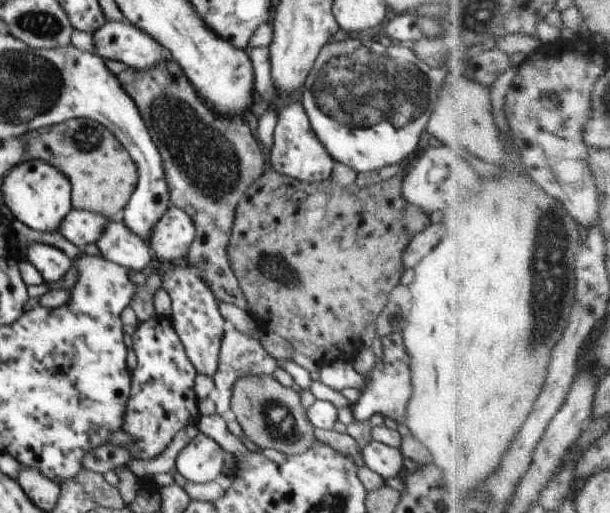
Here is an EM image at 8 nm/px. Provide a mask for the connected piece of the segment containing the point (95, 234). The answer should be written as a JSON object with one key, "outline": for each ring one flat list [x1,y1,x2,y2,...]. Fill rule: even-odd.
{"outline":[[73,208,63,218,58,231,84,253,86,246,97,244,107,222,107,219,96,213]]}

